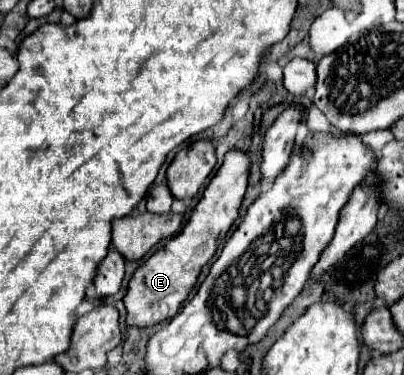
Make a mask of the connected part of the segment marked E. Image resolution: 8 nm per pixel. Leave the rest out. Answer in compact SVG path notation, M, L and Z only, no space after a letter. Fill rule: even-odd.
M228 150L222 166L206 186L200 202L196 204L188 224L182 228L178 236L174 236L164 248L154 252L130 278L128 292L124 296L124 306L128 310L126 324L128 326L152 326L162 324L174 318L192 292L204 264L218 250L218 242L228 234L234 220L238 218L240 204L244 200L244 192L248 186L248 168L250 158L244 150Z

